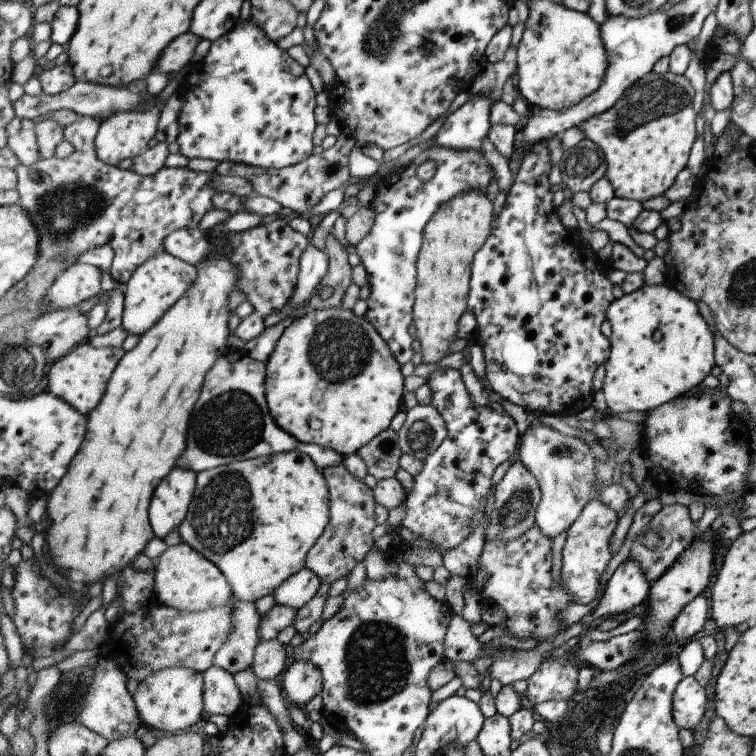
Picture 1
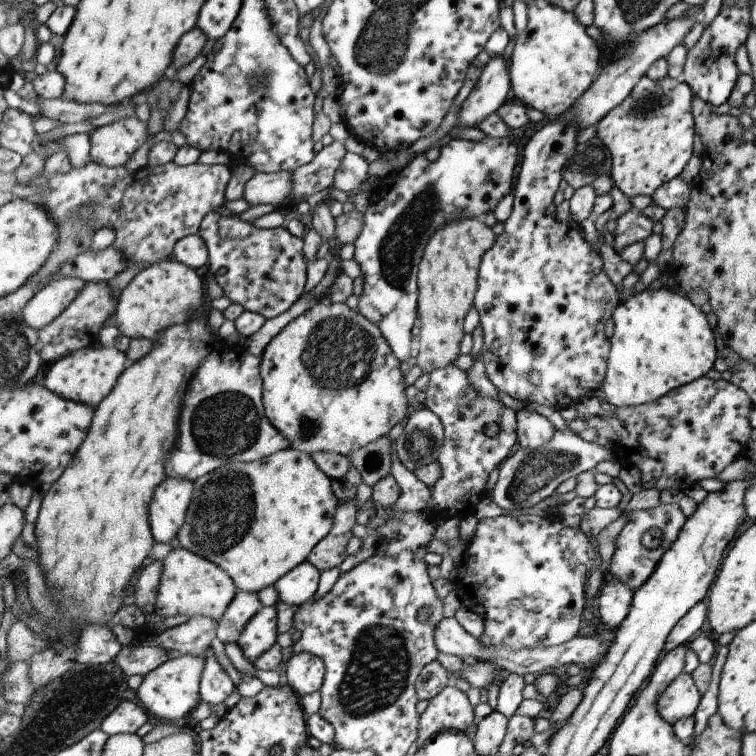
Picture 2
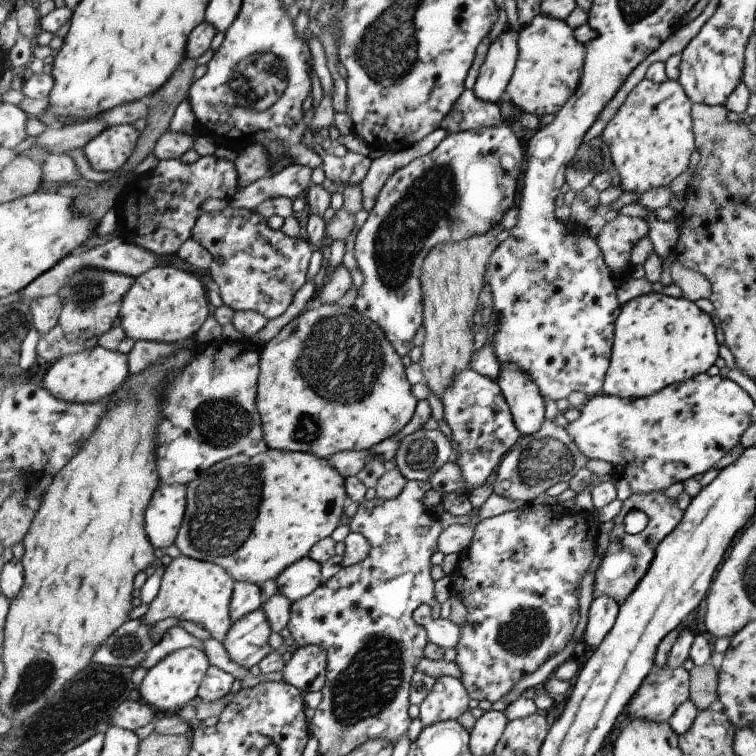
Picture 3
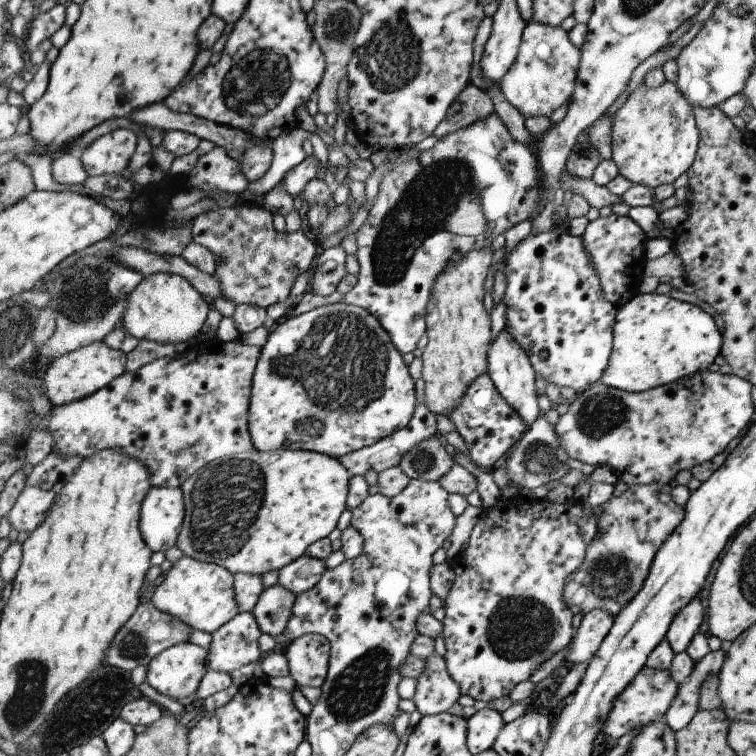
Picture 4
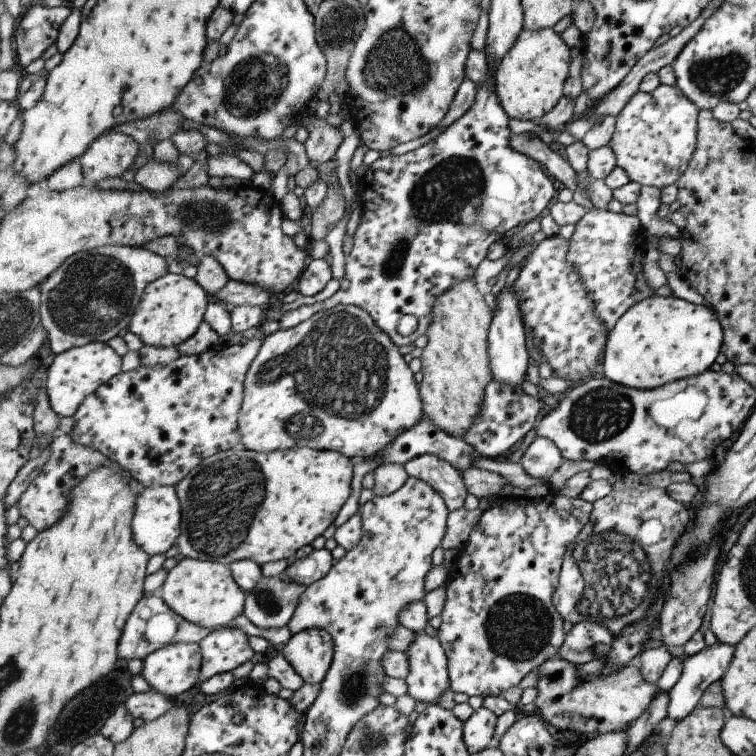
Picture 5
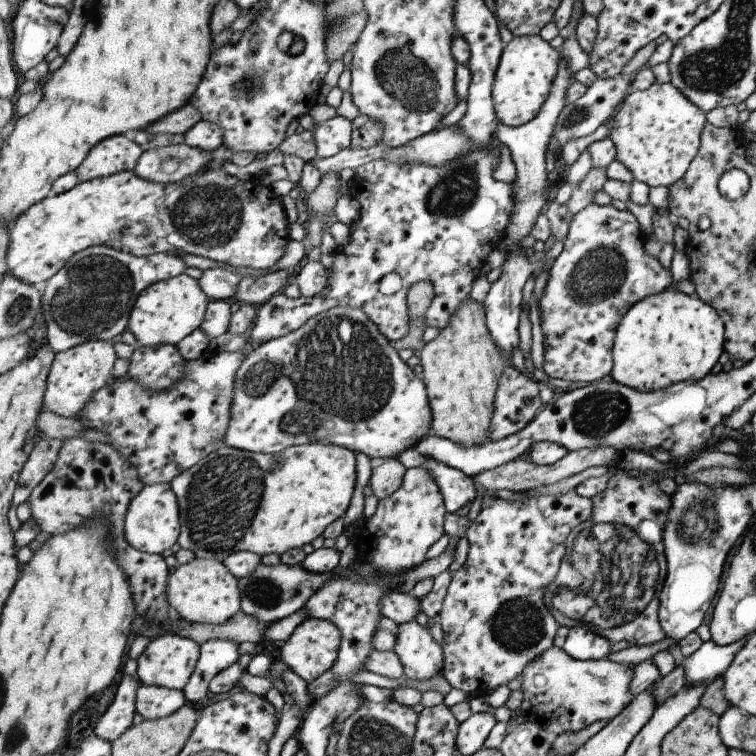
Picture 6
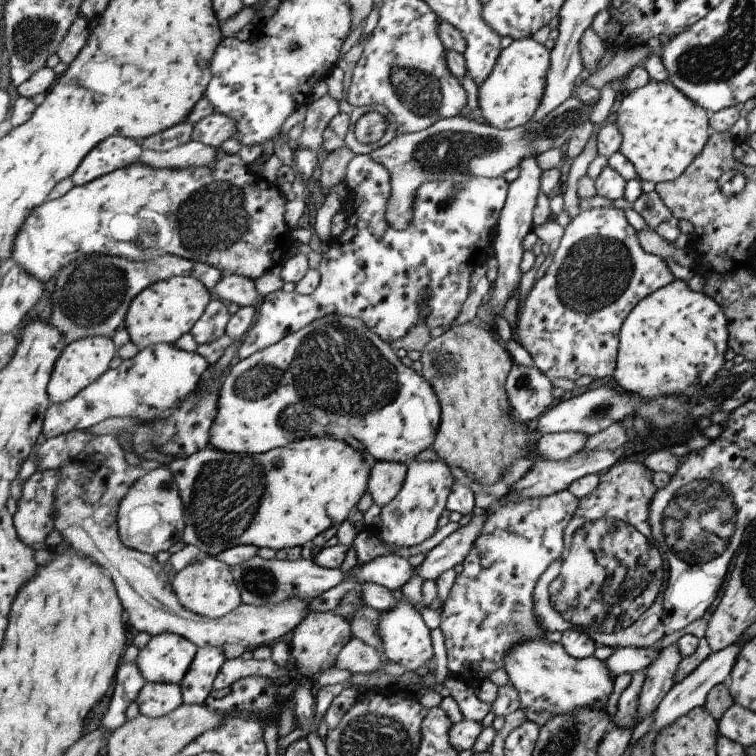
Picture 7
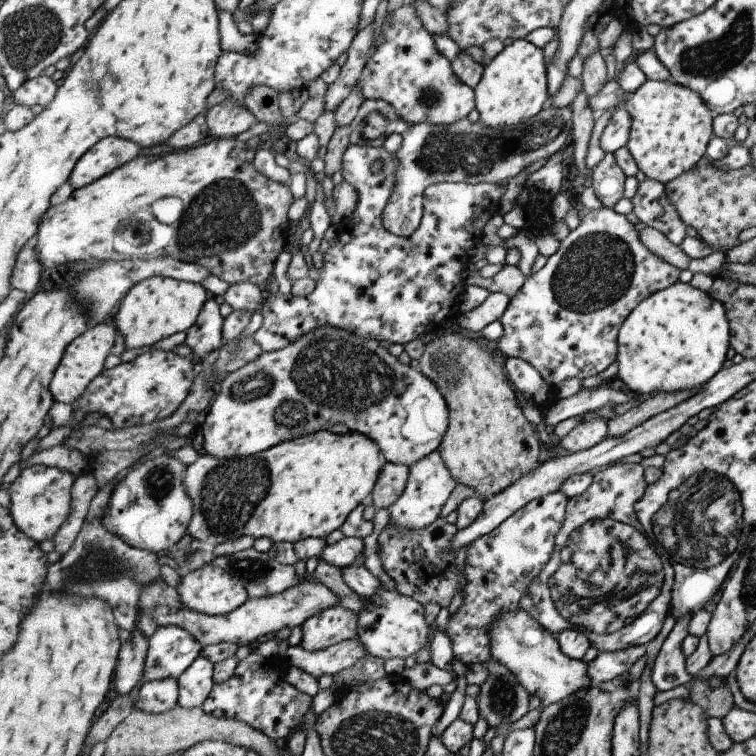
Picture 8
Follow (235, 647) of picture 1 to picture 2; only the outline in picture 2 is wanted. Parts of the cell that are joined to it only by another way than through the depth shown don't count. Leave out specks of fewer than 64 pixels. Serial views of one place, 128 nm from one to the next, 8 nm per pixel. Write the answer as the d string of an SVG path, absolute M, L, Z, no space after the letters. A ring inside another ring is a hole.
M239 590L236 599L229 606L228 612L221 618L218 639L224 644L237 644L243 634L243 630L249 626L251 618L255 617L257 612L263 610L263 604L257 592L245 592Z

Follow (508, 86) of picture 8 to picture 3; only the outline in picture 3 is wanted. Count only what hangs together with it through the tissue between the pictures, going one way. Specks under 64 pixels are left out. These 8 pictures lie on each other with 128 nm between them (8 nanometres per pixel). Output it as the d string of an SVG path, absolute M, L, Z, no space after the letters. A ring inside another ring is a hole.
M540 13L525 29L519 32L519 57L508 87L508 99L518 110L537 117L557 115L577 94L584 79L587 44L581 44L573 36L573 28L567 20Z

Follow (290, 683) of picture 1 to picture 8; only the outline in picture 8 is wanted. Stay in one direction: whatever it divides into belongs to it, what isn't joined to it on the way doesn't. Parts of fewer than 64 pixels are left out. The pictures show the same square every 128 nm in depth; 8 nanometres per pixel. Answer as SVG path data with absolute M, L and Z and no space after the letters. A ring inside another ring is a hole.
M337 605L312 616L303 624L300 646L310 651L320 651L347 639L355 639L359 632L357 611Z

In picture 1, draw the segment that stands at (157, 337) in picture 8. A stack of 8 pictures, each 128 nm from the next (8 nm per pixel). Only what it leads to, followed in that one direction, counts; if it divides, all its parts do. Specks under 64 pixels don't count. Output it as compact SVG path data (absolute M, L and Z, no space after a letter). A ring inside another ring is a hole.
M168 251L161 252L159 256L153 256L149 260L145 260L133 272L131 280L124 286L125 302L124 302L124 318L123 328L133 334L141 336L147 330L151 330L163 316L192 288L196 283L197 268L195 265L188 264L176 258Z

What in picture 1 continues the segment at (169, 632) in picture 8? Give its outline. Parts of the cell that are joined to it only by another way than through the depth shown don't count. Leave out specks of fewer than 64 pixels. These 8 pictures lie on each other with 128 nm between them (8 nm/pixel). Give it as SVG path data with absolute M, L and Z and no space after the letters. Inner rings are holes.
M183 666L165 668L153 674L151 678L140 682L134 700L142 726L151 728L151 730L171 732L171 734L191 728L206 715L204 686L203 673L195 672L191 668L183 668Z

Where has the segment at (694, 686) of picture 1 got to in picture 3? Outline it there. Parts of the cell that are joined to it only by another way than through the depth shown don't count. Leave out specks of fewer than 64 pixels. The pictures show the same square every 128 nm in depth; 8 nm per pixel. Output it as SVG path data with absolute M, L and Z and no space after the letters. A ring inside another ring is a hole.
M654 668L647 680L641 686L640 691L637 692L631 704L628 706L628 718L630 720L644 720L659 721L660 723L669 722L673 717L673 714L677 712L677 708L681 704L685 704L687 700L692 698L692 674L687 668Z

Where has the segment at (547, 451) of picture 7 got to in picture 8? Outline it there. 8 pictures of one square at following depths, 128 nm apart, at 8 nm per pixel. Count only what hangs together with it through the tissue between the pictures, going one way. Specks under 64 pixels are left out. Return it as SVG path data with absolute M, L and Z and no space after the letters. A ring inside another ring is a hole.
M597 417L590 421L583 421L576 426L565 438L560 440L560 445L573 453L586 451L605 440L608 432L608 422L603 417Z

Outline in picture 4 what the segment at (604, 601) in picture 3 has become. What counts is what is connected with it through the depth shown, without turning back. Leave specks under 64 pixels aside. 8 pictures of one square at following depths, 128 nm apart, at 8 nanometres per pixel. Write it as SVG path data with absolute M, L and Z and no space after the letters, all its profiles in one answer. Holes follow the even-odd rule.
M591 610L583 616L582 623L576 630L576 636L572 644L567 648L566 658L568 662L591 663L595 654L601 649L605 638L613 628L615 618L607 610Z

